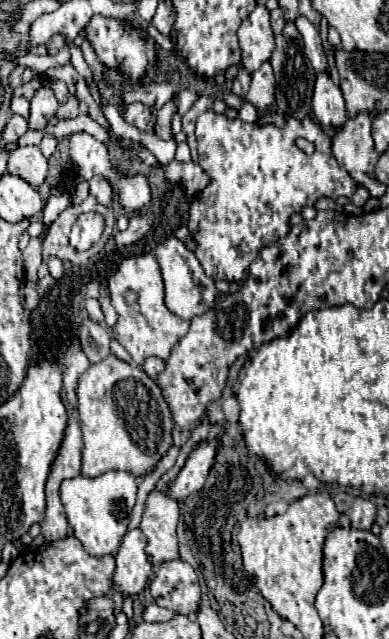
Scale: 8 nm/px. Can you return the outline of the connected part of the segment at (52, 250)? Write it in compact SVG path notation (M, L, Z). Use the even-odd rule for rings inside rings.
M88 196L88 198L86 198L84 202L80 202L78 206L66 208L66 210L60 214L60 218L52 222L52 226L50 226L50 230L48 230L48 238L44 240L44 254L42 254L42 264L40 264L40 268L38 268L38 276L42 278L42 276L48 274L46 262L48 262L50 256L58 256L60 260L70 260L72 264L84 264L84 262L88 262L88 260L94 258L94 256L104 248L104 244L110 240L114 226L116 226L116 218L114 218L112 208L102 206L102 204L96 202L96 198L92 198L92 196ZM82 212L98 212L98 214L102 214L102 216L106 218L106 220L104 220L106 226L104 226L102 238L100 238L90 250L86 250L86 254L72 250L72 246L68 244L70 226L74 224L74 220L76 220Z

